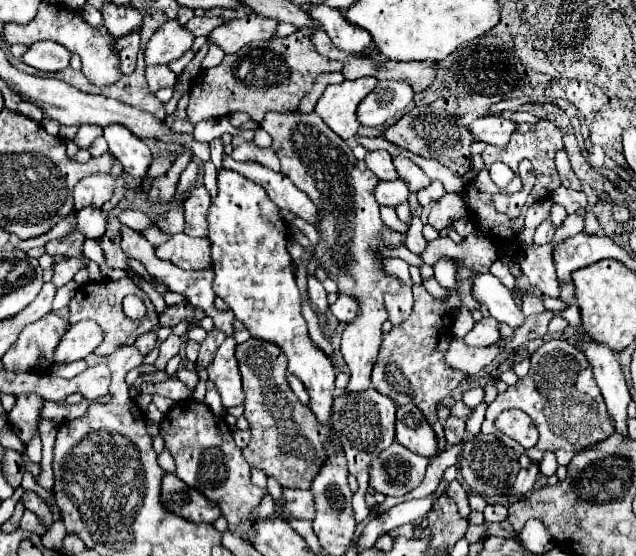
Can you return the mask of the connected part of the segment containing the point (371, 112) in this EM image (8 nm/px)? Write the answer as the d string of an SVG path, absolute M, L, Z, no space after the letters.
M379 81L361 101L357 117L367 127L381 127L413 101L413 89L401 81Z

